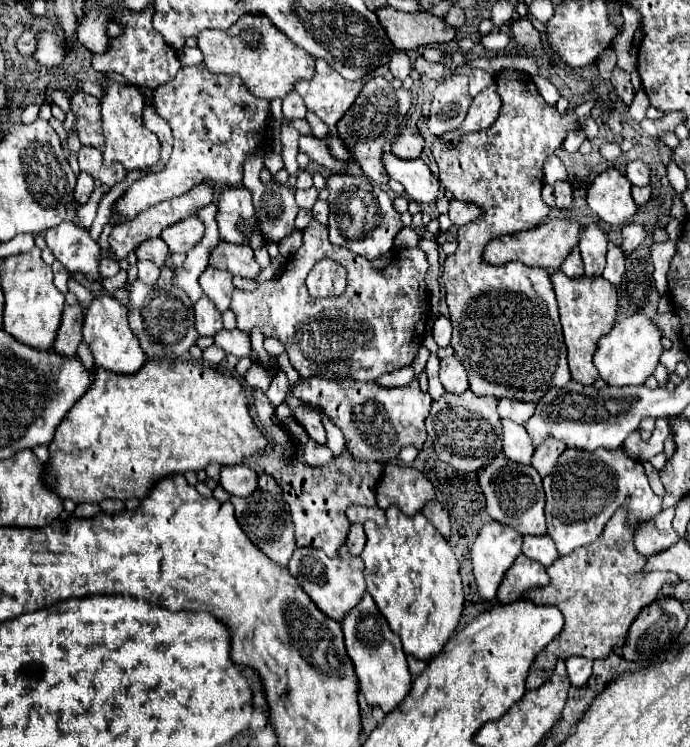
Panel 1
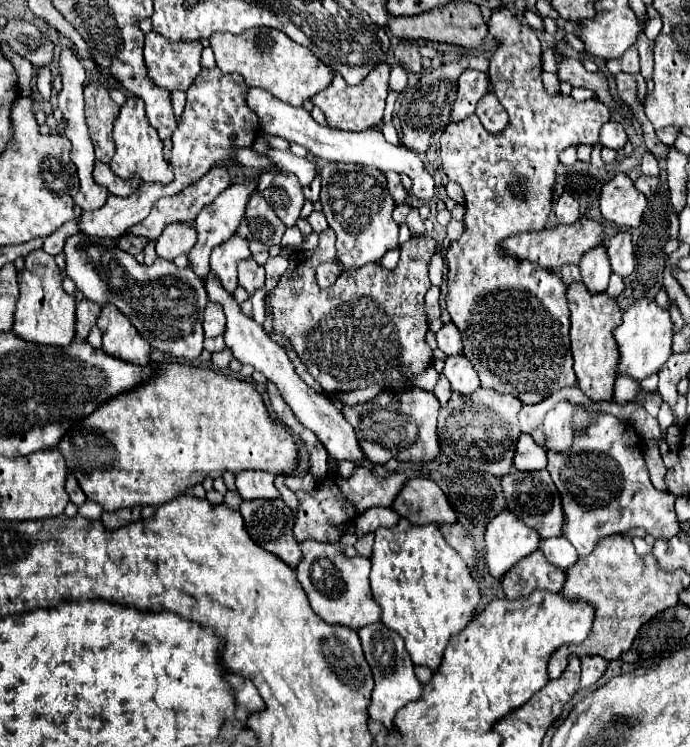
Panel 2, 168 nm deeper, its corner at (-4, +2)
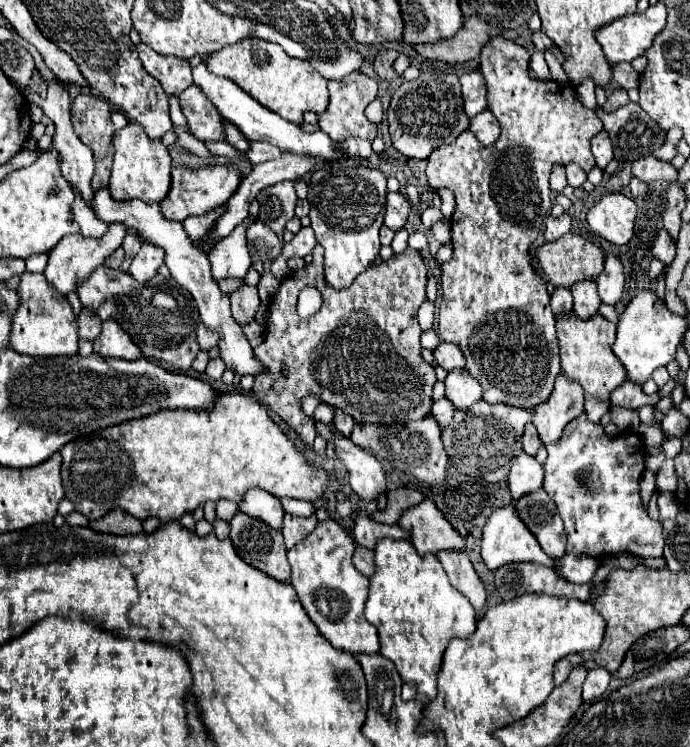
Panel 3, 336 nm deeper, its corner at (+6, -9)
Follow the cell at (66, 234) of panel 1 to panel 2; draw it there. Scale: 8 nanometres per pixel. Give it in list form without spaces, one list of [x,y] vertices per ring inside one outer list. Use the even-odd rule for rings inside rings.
[[[82,233],[70,237],[64,247],[66,255],[66,275],[76,283],[76,287],[84,293],[86,299],[104,305],[116,305],[140,335],[150,343],[154,351],[168,353],[178,359],[196,359],[202,353],[204,331],[202,331],[202,313],[208,303],[208,295],[204,289],[204,281],[194,275],[190,267],[178,269],[172,261],[156,259],[150,267],[140,265],[130,253],[122,253],[114,243],[112,251],[108,243],[102,239],[86,237]],[[88,247],[102,251],[102,259],[92,261],[88,255]],[[106,269],[108,269],[108,283],[106,283]]]

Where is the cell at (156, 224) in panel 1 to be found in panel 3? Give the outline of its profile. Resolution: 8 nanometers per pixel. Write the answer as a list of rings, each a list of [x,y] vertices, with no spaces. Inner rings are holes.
[[[206,166],[206,168],[198,168],[198,170],[190,170],[190,168],[172,168],[172,184],[170,184],[170,192],[168,196],[160,202],[162,214],[168,220],[174,222],[182,222],[190,216],[200,216],[206,214],[222,204],[228,202],[228,198],[234,194],[234,190],[240,184],[240,172],[236,168],[228,168],[228,166]]]

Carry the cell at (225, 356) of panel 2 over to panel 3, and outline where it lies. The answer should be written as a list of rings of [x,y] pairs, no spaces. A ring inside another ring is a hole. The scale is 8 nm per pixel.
[[[214,358],[214,360],[210,360],[208,362],[208,366],[206,366],[206,374],[212,378],[212,380],[220,380],[222,378],[222,374],[224,374],[224,362],[220,360],[220,358]]]

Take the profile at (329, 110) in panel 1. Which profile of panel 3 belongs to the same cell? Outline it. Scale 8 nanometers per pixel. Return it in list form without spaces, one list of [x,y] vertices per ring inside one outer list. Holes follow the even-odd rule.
[[[356,72],[352,74],[348,80],[342,80],[342,82],[330,82],[330,104],[326,108],[326,112],[318,114],[318,124],[320,124],[320,130],[326,132],[332,140],[346,140],[346,138],[362,138],[362,140],[368,140],[372,142],[376,138],[376,124],[372,124],[364,110],[366,106],[376,98],[378,94],[378,84],[374,78],[362,74],[362,72]]]

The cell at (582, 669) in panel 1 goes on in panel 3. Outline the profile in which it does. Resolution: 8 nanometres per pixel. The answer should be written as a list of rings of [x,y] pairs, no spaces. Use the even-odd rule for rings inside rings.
[[[600,666],[588,670],[588,676],[586,676],[584,684],[582,684],[582,700],[584,700],[584,702],[594,702],[594,700],[598,700],[598,698],[606,692],[610,678],[612,678],[612,674],[606,672],[606,670],[600,668]]]

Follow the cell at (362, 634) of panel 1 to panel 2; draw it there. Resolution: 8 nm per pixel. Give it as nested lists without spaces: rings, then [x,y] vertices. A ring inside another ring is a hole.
[[[382,623],[378,625],[366,625],[358,629],[366,661],[374,673],[374,691],[372,691],[372,703],[368,707],[368,715],[374,721],[380,721],[386,729],[394,727],[394,715],[398,709],[402,709],[406,703],[418,701],[422,697],[422,685],[414,675],[414,663],[410,661],[410,655],[406,653],[406,647],[402,643],[402,637],[394,631],[388,631]]]

